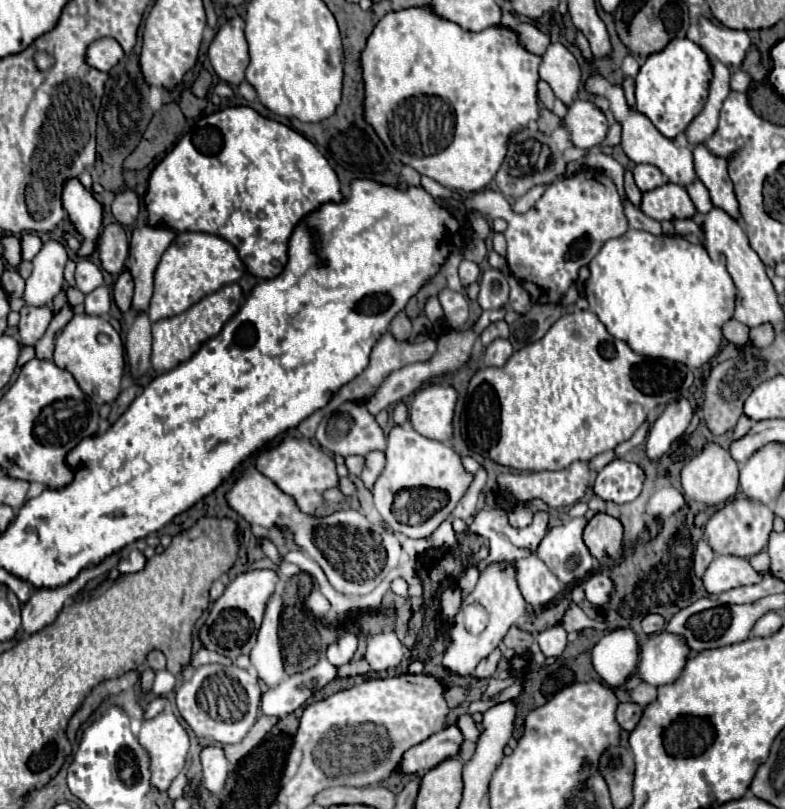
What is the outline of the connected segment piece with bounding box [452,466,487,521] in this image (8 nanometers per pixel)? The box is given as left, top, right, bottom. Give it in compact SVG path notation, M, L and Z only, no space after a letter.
M481 466L478 472L475 474L474 480L471 483L468 491L464 497L459 501L452 512L453 518L464 519L470 521L476 514L476 504L479 494L483 490L487 482L487 472Z

